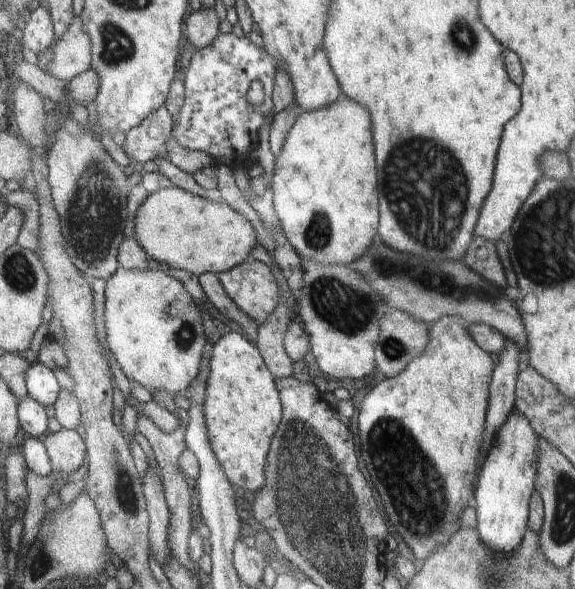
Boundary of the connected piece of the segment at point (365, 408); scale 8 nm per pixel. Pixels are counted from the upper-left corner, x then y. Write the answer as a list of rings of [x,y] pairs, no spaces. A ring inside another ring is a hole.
[[[442,316],[428,329],[423,352],[409,360],[401,374],[377,382],[360,404],[357,412],[359,450],[367,476],[373,482],[379,500],[385,504],[387,520],[410,549],[417,566],[427,560],[437,546],[449,542],[451,535],[460,529],[461,512],[473,503],[493,367],[489,355],[469,336],[466,322],[457,317]]]

